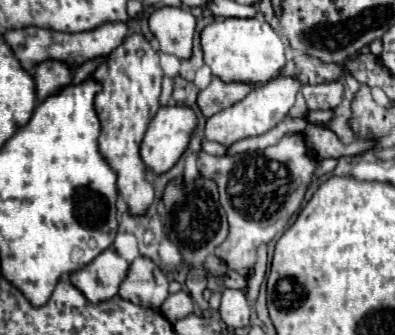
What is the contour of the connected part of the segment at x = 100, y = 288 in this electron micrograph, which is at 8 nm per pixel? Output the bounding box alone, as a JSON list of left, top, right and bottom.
[70,248,128,302]

